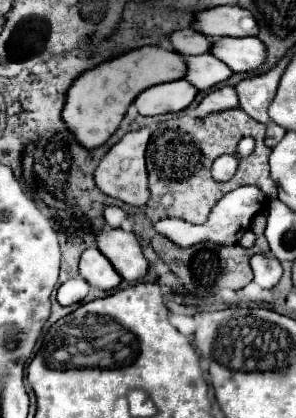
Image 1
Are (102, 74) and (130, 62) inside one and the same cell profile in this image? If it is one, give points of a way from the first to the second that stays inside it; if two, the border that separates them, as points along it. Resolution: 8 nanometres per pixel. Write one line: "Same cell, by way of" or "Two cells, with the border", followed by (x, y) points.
Same cell, by way of (116, 72)

